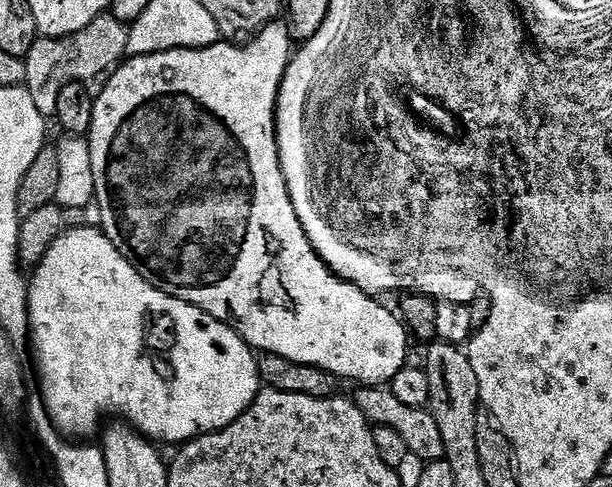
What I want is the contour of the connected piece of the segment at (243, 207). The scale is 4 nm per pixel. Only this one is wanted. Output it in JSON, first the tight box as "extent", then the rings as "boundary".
{"extent":[87,19,411,387],"boundary":[[[281,19],[272,21],[246,41],[249,42],[245,46],[218,43],[202,49],[172,49],[142,57],[129,57],[108,74],[109,82],[102,87],[101,94],[96,94],[95,115],[87,134],[91,171],[95,171],[95,200],[101,212],[100,228],[129,260],[131,267],[135,267],[143,279],[147,279],[147,283],[159,287],[159,291],[175,299],[183,299],[183,303],[191,303],[207,311],[207,315],[234,329],[254,350],[283,355],[283,359],[307,363],[311,367],[334,373],[338,379],[345,380],[346,377],[349,381],[361,381],[357,383],[365,387],[388,386],[410,360],[411,337],[402,318],[393,309],[391,311],[387,306],[380,305],[376,296],[364,293],[359,287],[337,277],[323,263],[323,259],[319,259],[303,231],[303,223],[299,223],[299,215],[295,215],[295,207],[283,179],[277,146],[277,96],[289,72],[289,58],[295,49],[295,42],[289,36],[289,26]]]}

